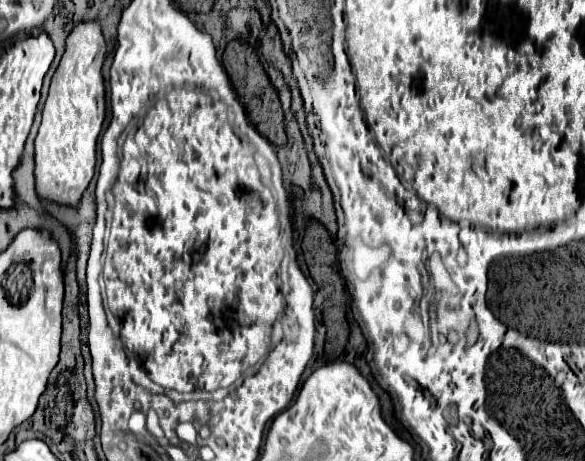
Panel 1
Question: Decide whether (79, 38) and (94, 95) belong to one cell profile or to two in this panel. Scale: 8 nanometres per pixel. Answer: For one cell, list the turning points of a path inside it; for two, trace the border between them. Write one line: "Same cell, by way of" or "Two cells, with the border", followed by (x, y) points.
Same cell, by way of (82, 77), (94, 87)

